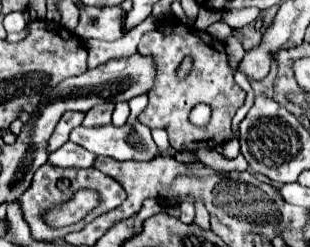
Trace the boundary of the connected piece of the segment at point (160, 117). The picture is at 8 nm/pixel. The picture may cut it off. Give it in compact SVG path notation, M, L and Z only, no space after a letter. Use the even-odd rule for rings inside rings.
M165 17L157 21L153 31L141 37L137 51L151 55L157 69L155 85L147 93L149 103L137 117L143 125L151 129L165 129L175 151L195 151L197 143L205 143L213 149L217 143L231 135L231 119L245 103L245 91L233 79L235 71L229 67L223 41L213 39L209 33L189 29L171 17ZM185 57L193 57L193 69L185 79L179 79L177 69ZM197 103L207 103L211 107L211 119L205 127L195 127L189 121L189 111Z

